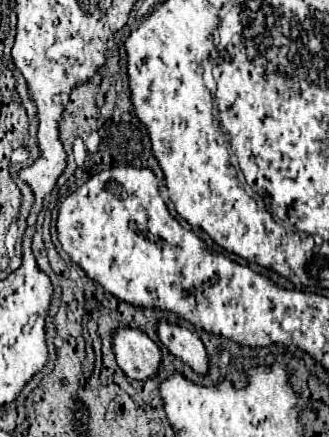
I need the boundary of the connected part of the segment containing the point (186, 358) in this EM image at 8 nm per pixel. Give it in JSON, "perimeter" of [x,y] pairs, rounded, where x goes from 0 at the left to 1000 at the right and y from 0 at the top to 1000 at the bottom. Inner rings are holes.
{"perimeter":[[[480,735],[474,739],[474,767],[480,767],[486,785],[498,794],[511,794],[511,803],[529,817],[553,822],[596,854],[632,849],[626,799],[614,789],[614,776],[590,757],[553,748],[553,744],[529,744],[517,735]]]}

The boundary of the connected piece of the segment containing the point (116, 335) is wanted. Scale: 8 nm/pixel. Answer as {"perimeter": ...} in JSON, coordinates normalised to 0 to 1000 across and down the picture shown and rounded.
{"perimeter":[[[407,748],[347,753],[340,794],[347,794],[347,812],[365,844],[395,867],[438,872],[462,863],[492,831],[480,789],[444,762]]]}

